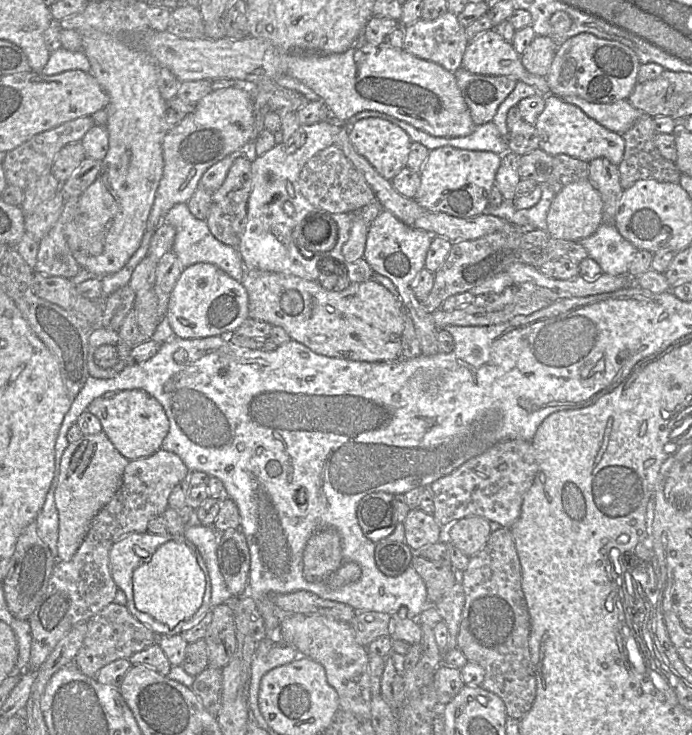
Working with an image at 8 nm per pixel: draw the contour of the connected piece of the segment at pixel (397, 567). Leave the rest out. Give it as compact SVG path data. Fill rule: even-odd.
M387 538L376 543L375 561L379 570L387 576L401 575L412 563L415 555L405 542Z

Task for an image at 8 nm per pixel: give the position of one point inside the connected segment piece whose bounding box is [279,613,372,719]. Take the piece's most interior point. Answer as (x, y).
(332, 643)

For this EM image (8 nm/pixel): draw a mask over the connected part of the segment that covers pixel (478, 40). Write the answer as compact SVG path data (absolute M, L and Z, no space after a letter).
M495 28L487 30L468 43L462 67L478 75L509 76L535 87L542 96L550 94L546 78L528 72L521 62L521 55Z

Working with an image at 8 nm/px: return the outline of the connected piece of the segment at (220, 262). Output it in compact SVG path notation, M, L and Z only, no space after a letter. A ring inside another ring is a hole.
M186 203L173 206L165 215L164 221L176 230L173 252L183 268L196 263L211 263L241 283L245 267L237 247L226 245L217 240L208 228L206 220L197 219L189 211Z

